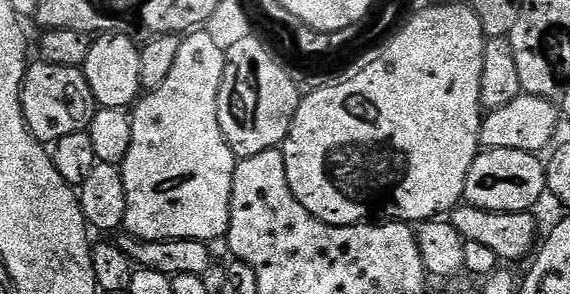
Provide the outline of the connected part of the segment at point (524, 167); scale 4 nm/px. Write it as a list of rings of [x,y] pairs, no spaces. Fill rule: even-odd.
[[[517,149],[480,150],[465,181],[464,200],[486,211],[531,211],[547,191],[545,163],[539,158],[538,154]]]

